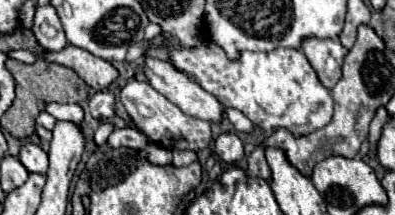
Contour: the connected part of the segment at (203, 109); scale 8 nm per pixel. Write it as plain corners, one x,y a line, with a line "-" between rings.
147,57
143,71
149,83
171,103
175,103
183,113
209,123
221,121
223,117
221,103
211,93
203,91
203,87
191,81
185,73
177,71
171,63

